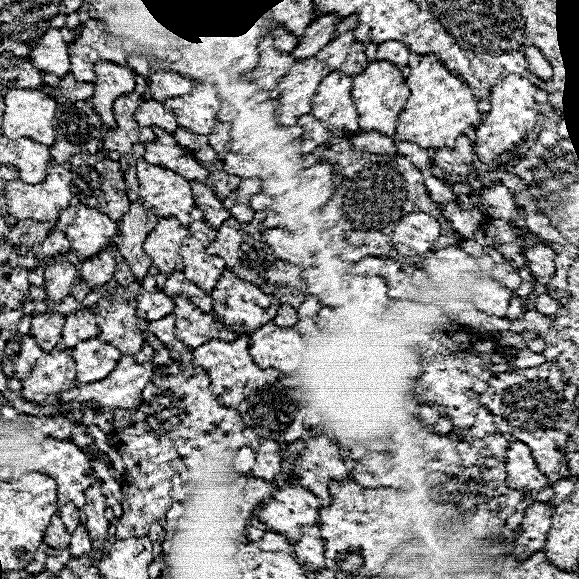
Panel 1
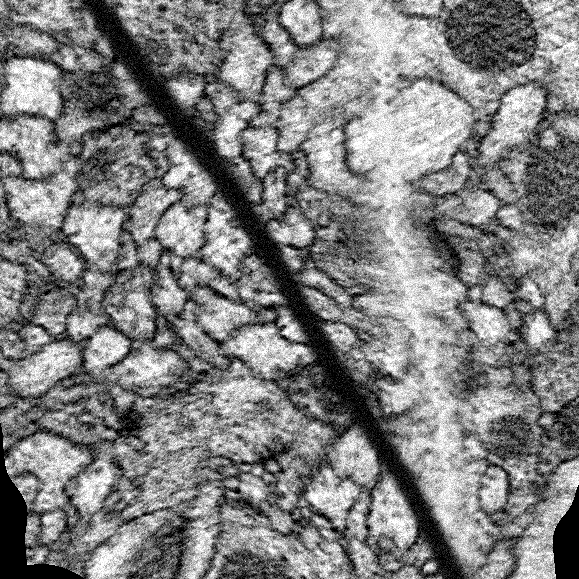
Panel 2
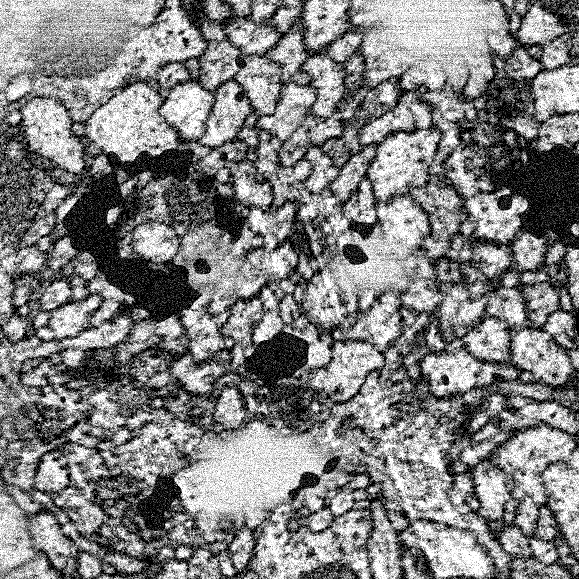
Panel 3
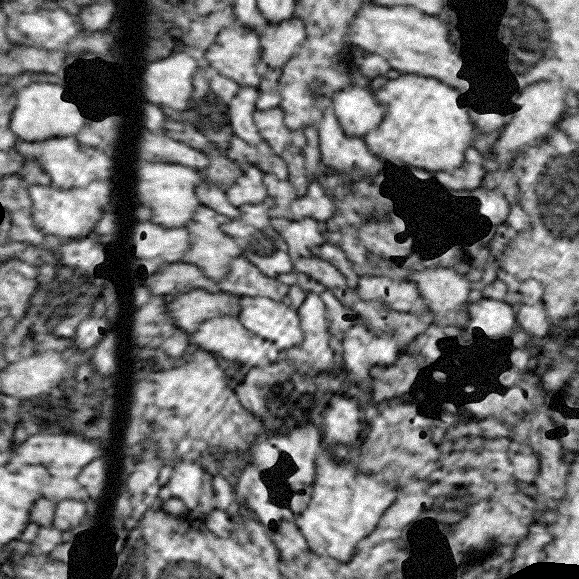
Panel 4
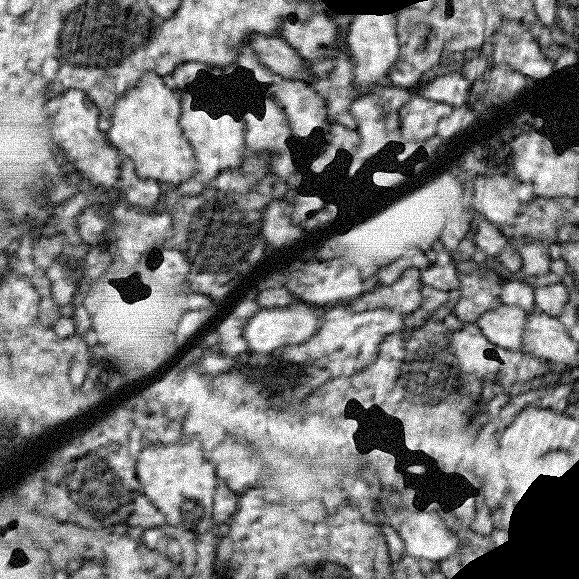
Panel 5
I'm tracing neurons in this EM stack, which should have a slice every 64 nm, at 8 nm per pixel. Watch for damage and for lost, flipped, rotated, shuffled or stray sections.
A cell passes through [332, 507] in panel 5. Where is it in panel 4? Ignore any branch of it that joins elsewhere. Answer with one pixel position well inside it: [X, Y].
[186, 476]

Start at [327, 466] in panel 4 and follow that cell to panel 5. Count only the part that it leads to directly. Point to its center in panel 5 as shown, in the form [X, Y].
[179, 482]

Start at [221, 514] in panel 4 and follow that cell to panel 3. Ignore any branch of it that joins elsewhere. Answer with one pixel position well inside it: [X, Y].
[321, 520]

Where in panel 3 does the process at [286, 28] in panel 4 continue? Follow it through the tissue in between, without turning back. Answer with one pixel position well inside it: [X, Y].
[253, 39]

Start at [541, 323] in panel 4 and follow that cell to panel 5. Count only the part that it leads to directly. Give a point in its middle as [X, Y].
[64, 329]

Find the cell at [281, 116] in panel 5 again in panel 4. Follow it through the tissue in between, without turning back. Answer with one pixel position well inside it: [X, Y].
[338, 151]

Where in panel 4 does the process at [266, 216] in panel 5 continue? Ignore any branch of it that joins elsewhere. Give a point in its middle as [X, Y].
[318, 206]

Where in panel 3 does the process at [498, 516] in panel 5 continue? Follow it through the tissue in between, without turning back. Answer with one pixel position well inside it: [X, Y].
[545, 526]

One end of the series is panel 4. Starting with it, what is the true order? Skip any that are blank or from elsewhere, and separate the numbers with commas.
4, 2, 3, 1, 5

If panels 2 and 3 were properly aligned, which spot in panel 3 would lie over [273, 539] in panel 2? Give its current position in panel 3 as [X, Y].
[321, 539]

